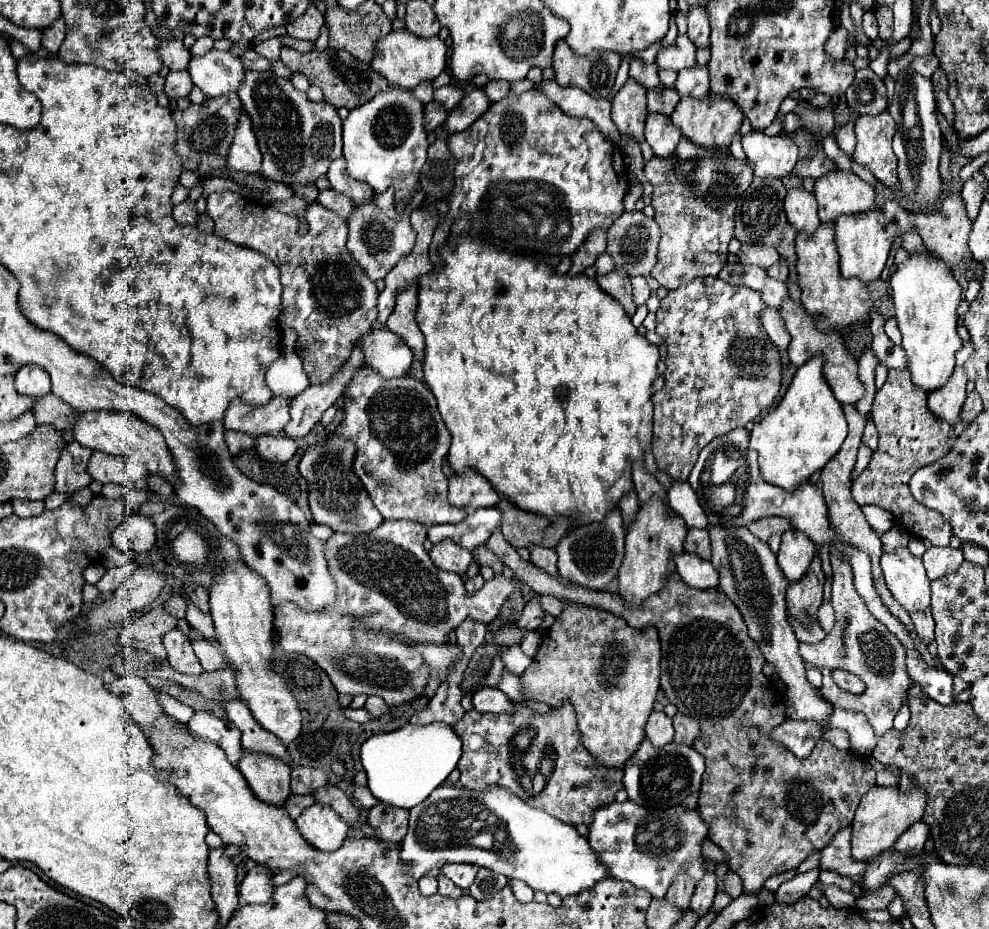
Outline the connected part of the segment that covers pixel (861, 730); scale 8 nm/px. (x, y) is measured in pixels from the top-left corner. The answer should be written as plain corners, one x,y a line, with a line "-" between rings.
835,708
835,718
831,718
829,728
839,728
839,730
849,732
851,750
857,752
859,756
867,756
875,748
875,734
873,734
867,718
863,718
863,714
845,712
845,710

